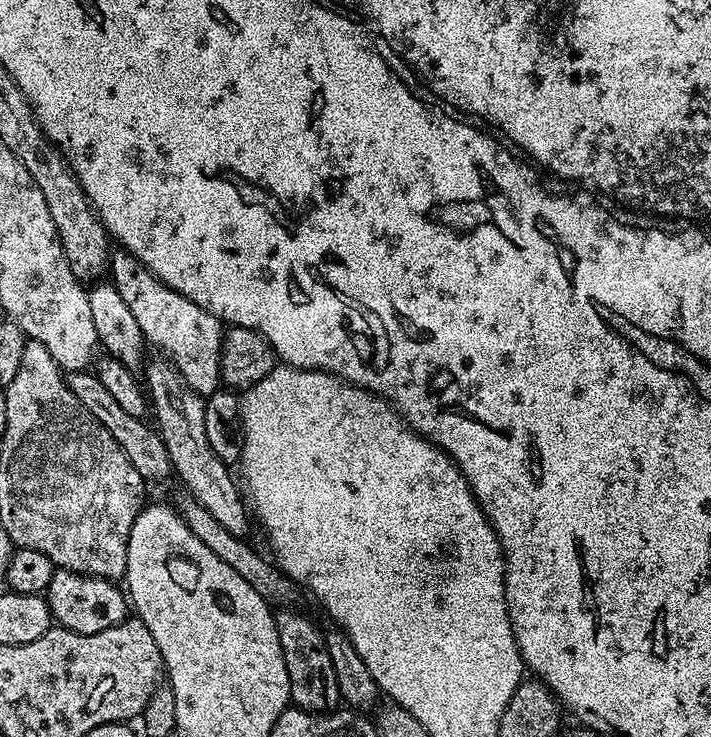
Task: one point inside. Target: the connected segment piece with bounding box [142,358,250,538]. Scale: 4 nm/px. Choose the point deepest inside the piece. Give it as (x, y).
(180, 419)

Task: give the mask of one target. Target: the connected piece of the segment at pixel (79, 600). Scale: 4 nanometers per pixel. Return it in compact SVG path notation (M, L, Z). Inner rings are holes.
M57 568L54 578L50 578L46 599L53 621L78 634L98 634L110 626L118 626L130 616L130 601L119 583L103 580L100 576L84 576L65 568Z

